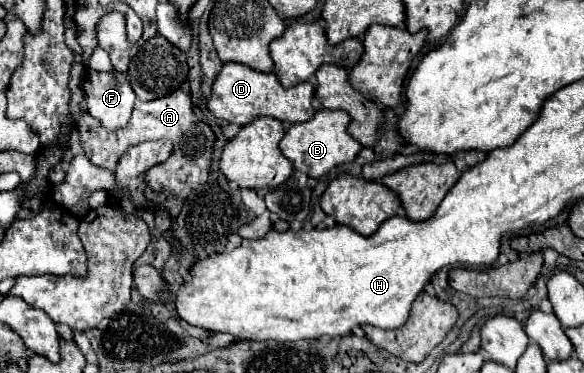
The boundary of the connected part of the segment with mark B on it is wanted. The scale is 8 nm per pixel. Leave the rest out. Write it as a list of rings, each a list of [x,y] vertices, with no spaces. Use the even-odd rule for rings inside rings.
[[[318,109],[310,121],[290,125],[286,129],[282,141],[278,143],[278,147],[280,147],[282,155],[286,155],[286,159],[290,159],[290,163],[296,171],[306,173],[310,177],[322,177],[338,163],[354,161],[358,151],[362,149],[360,143],[356,143],[354,139],[350,139],[350,135],[346,135],[346,113],[338,111],[338,109],[332,109],[332,111]]]

